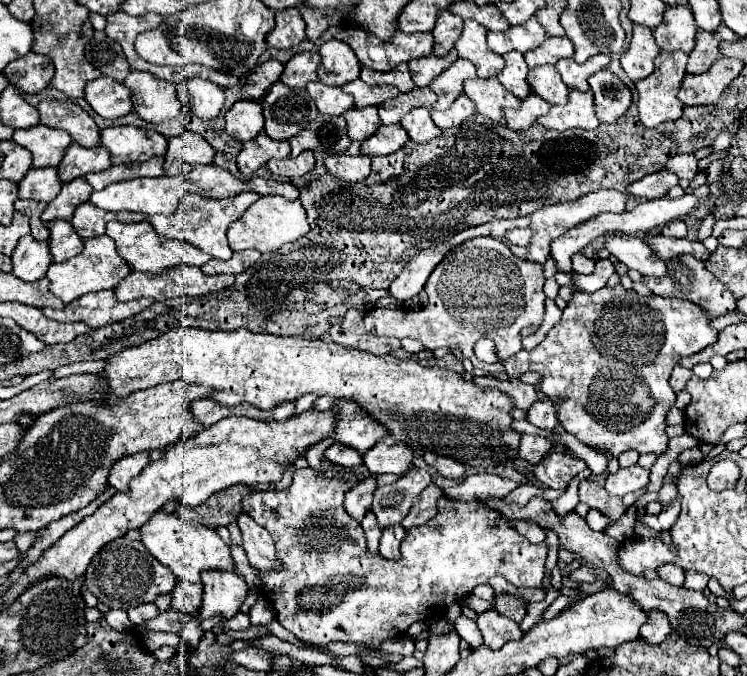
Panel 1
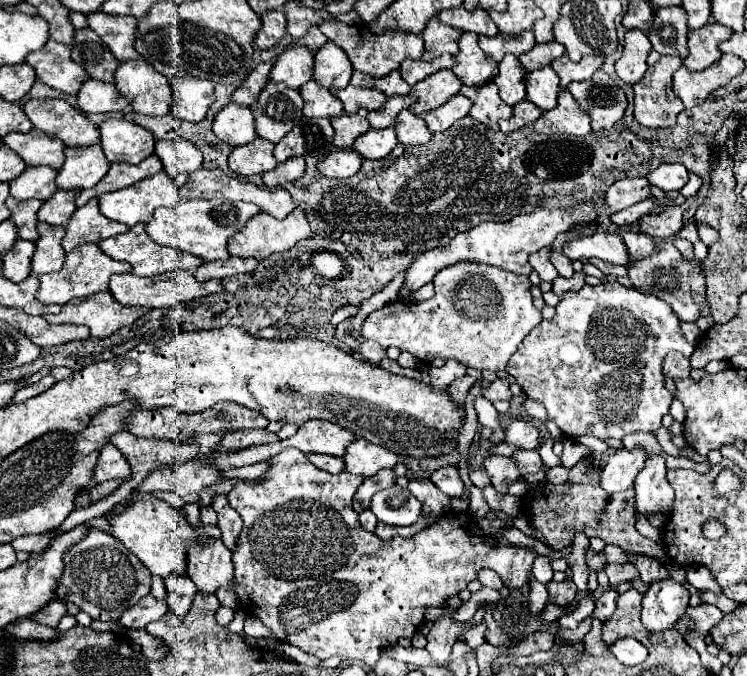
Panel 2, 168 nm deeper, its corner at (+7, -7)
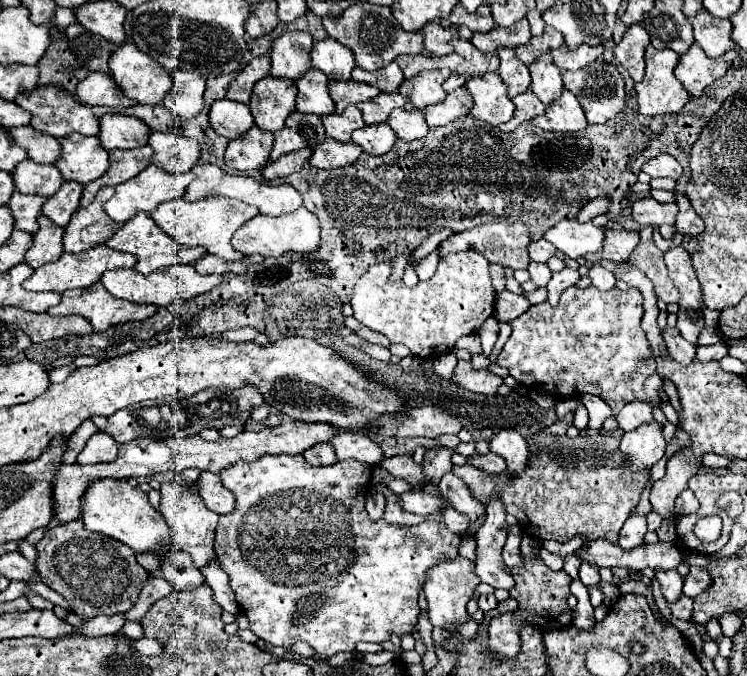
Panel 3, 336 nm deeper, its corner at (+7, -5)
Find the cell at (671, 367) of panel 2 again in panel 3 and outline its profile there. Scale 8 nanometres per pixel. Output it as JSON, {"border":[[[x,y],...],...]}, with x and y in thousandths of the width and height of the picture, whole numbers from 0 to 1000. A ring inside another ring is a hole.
{"border":[[[890,484],[888,487],[888,501],[893,507],[893,516],[898,522],[898,528],[909,537],[922,537],[930,531],[930,510],[925,510],[922,504],[914,501],[914,496],[904,487],[904,484]]]}

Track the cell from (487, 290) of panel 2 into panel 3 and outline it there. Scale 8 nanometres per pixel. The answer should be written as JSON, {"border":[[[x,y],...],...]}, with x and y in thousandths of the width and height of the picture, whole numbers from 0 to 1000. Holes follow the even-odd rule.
{"border":[[[612,371],[588,383],[585,401],[577,413],[561,416],[556,425],[545,425],[539,416],[523,416],[523,386],[507,386],[497,392],[475,419],[470,454],[473,469],[494,487],[515,496],[523,507],[539,507],[556,528],[577,531],[596,519],[604,519],[617,496],[639,493],[644,478],[663,460],[663,428],[655,410],[655,386],[636,371]]]}

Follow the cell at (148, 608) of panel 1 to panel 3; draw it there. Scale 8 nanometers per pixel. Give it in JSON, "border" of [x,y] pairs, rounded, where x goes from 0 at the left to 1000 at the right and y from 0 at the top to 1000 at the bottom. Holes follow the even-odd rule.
{"border":[[[202,851],[202,854],[197,857],[194,868],[189,871],[189,880],[186,880],[186,886],[183,886],[183,895],[181,895],[173,907],[167,907],[167,916],[173,916],[173,919],[189,919],[191,907],[197,907],[197,901],[199,901],[207,889],[213,889],[216,883],[224,883],[229,874],[232,874],[232,865],[229,865],[221,854],[216,854],[216,851]]]}

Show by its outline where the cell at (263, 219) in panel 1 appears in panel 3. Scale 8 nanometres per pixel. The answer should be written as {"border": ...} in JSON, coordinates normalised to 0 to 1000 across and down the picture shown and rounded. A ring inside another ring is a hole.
{"border":[[[408,306],[395,309],[392,315],[376,318],[376,321],[360,321],[360,318],[344,318],[336,327],[331,327],[325,336],[320,336],[312,348],[312,362],[325,377],[352,377],[352,380],[376,380],[379,374],[395,371],[395,374],[419,374],[427,368],[430,351],[427,351],[427,324],[411,312]]]}

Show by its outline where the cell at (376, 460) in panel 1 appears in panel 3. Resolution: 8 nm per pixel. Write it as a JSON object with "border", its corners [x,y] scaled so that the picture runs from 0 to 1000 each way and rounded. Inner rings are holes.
{"border":[[[454,641],[443,649],[443,661],[451,679],[478,679],[494,688],[505,688],[513,679],[510,661],[483,641]]]}

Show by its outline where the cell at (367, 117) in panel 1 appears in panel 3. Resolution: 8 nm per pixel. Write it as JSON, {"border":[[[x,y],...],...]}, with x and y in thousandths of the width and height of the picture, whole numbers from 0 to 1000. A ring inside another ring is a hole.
{"border":[[[475,155],[465,158],[456,170],[451,170],[451,167],[435,170],[435,173],[430,173],[430,179],[432,179],[435,200],[438,203],[446,203],[451,209],[467,209],[470,206],[470,197],[475,191],[489,188],[486,170],[481,167],[481,161]]]}

